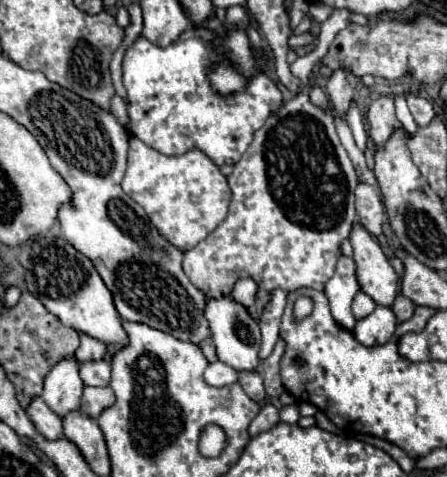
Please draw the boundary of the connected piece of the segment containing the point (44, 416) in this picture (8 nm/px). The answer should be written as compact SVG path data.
M35 399L27 409L29 419L35 423L35 429L49 441L63 439L63 421L43 403L43 399Z

